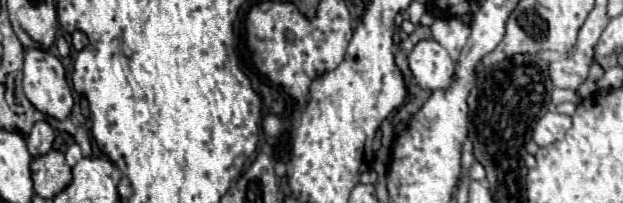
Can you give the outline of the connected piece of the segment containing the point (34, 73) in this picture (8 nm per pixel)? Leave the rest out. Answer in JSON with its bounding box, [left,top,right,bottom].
[23,49,73,119]

